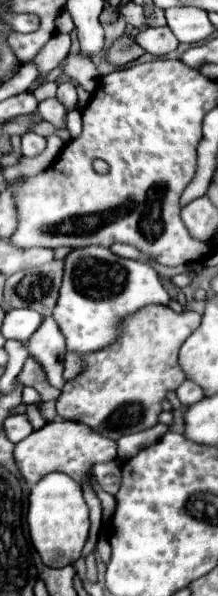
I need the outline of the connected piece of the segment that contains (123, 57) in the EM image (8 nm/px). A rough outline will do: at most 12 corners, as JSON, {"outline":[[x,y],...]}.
{"outline":[[130,30],[108,50],[114,66],[138,60],[145,53],[134,40]]}

